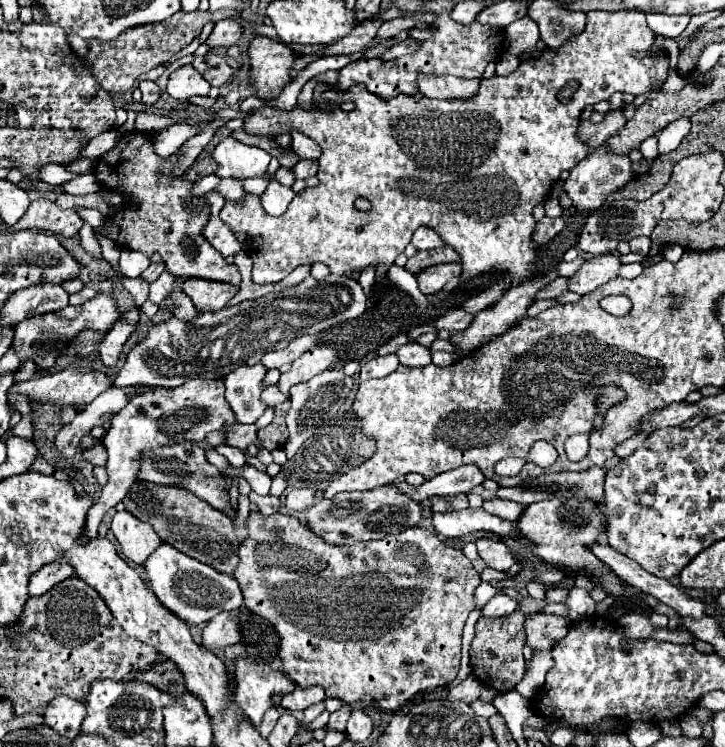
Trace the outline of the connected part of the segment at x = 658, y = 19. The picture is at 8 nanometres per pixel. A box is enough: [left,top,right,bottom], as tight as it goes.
[647,13,691,37]

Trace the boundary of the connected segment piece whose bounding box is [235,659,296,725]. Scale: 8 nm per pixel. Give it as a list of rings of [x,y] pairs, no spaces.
[[[235,659],[235,681],[237,705],[241,705],[253,725],[259,725],[263,713],[273,707],[273,695],[285,695],[296,688],[283,671],[275,671],[267,663],[249,663],[245,659]]]

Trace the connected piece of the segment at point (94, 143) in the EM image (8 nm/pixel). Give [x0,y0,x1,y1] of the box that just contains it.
[82,129,122,157]

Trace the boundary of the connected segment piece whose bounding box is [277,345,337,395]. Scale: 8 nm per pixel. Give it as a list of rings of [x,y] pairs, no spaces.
[[[315,347],[315,349],[309,349],[305,351],[299,359],[295,359],[291,363],[291,369],[287,373],[283,373],[279,377],[279,391],[283,391],[285,395],[289,393],[289,389],[295,385],[295,383],[301,383],[309,377],[315,377],[319,375],[321,371],[325,369],[331,369],[335,367],[337,363],[337,349],[335,347]]]

